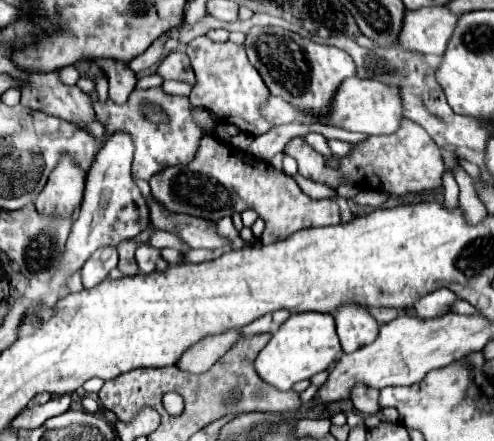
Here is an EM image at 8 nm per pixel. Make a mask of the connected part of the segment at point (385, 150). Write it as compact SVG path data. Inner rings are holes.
M400 120L400 128L388 136L368 136L364 142L352 144L352 152L346 156L336 156L338 168L328 168L322 154L318 154L312 146L308 146L302 138L292 140L286 146L286 154L298 162L298 174L310 178L314 182L328 184L330 188L338 188L344 180L356 184L360 190L380 190L392 196L404 194L422 194L432 190L442 190L442 174L444 164L440 158L440 148L432 142L428 132L408 120Z

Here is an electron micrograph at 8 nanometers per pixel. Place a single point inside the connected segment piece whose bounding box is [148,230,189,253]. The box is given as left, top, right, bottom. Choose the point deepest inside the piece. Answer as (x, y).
(159, 239)

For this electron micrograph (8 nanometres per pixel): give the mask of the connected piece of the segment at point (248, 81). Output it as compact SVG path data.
M200 36L188 42L186 54L190 56L196 74L196 84L190 94L190 102L196 108L210 110L220 122L234 124L236 128L240 128L240 132L246 132L250 136L264 134L274 126L260 112L262 104L270 96L270 90L266 88L258 70L248 62L244 46L232 42L220 44L220 42L212 42L206 36Z

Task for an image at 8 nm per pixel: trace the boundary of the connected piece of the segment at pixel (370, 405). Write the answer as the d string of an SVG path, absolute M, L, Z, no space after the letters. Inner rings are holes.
M356 386L352 390L352 404L356 410L364 412L364 414L378 414L382 408L378 404L378 390L368 390L366 386Z

